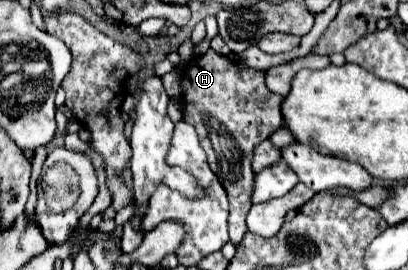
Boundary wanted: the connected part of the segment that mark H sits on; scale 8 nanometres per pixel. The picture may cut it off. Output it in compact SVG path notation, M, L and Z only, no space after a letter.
M215 50L193 56L185 64L181 74L181 96L183 120L195 126L207 162L229 194L229 236L231 244L237 246L247 232L245 218L251 208L255 176L251 170L253 148L283 126L283 96L277 94L277 104L273 104L275 96L265 86L263 70L239 66Z

